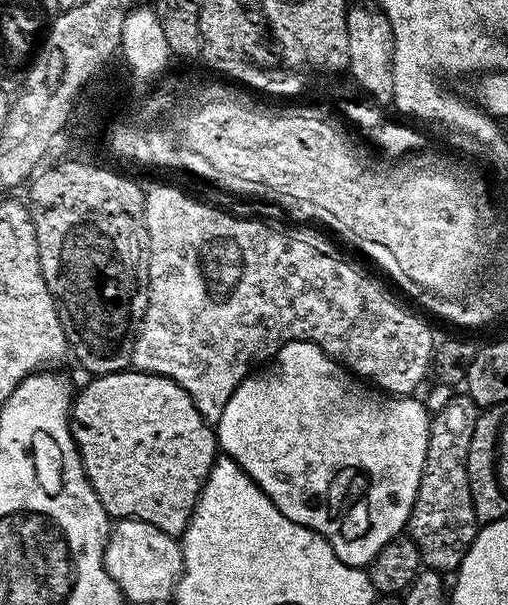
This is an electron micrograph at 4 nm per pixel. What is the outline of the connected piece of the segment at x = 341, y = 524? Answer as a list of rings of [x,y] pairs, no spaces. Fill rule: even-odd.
[[[287,342],[270,359],[262,368],[256,369],[249,375],[246,380],[235,389],[233,396],[229,396],[229,404],[225,404],[225,412],[221,412],[221,420],[217,424],[217,441],[219,449],[228,458],[232,458],[239,467],[241,467],[257,485],[266,492],[269,500],[273,500],[273,504],[282,514],[289,520],[293,520],[297,524],[301,524],[305,528],[309,528],[314,534],[319,534],[331,547],[333,552],[345,564],[366,568],[370,566],[371,561],[377,556],[377,552],[381,552],[381,548],[385,548],[385,544],[389,544],[389,540],[400,537],[404,533],[407,521],[411,519],[411,509],[415,503],[415,497],[419,491],[421,484],[421,472],[425,468],[425,460],[427,459],[427,449],[429,448],[429,428],[431,427],[432,415],[429,413],[426,405],[422,401],[418,402],[415,396],[388,396],[382,392],[376,392],[374,389],[368,388],[362,381],[356,380],[344,367],[340,366],[334,358],[330,358],[326,352],[317,344],[312,342]]]

